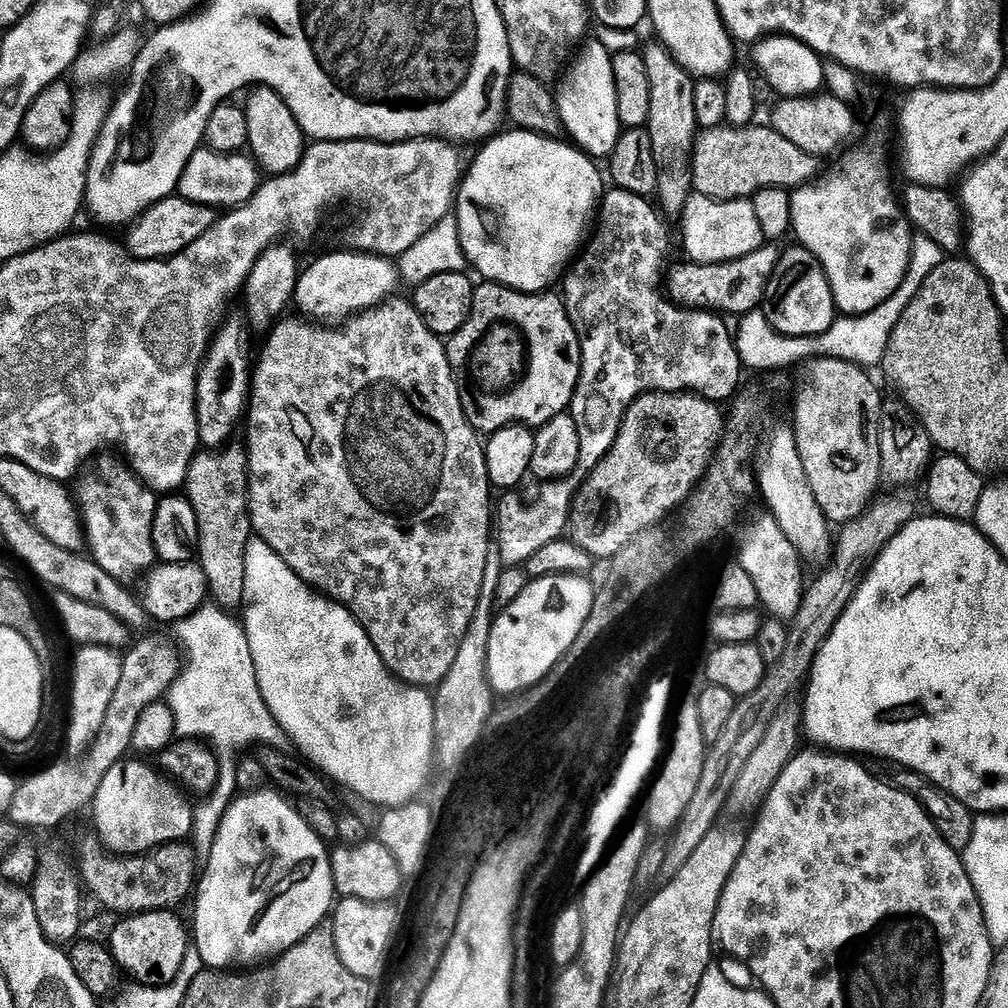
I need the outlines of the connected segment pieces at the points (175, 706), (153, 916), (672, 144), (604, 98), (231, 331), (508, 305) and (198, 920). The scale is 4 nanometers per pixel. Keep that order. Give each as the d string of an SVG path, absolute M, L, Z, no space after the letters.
M205 606L199 608L190 618L180 621L178 640L186 649L186 663L183 665L182 675L168 691L166 700L172 713L176 715L176 731L181 737L199 738L212 748L220 744L224 752L234 752L240 756L244 752L240 744L247 744L252 748L258 746L262 740L268 740L264 748L270 750L272 740L276 740L278 725L260 697L260 688L256 685L256 669L252 665L243 623L239 619L231 620L228 616L231 615L225 614L219 607Z
M172 910L138 912L119 921L111 937L110 951L121 973L129 972L135 983L146 988L164 988L174 982L190 946L189 929L176 915Z
M655 42L642 55L650 78L650 114L646 131L652 147L653 164L656 167L656 186L654 195L659 211L665 217L679 217L684 211L688 197L693 195L692 151L696 149L698 129L694 118L694 90L696 84L664 47Z
M589 39L579 49L571 67L563 73L559 81L560 89L555 89L554 92L556 109L560 111L560 121L564 123L565 133L569 137L572 135L571 139L592 158L610 157L622 133L617 94L614 90L612 57L613 53L608 52L599 40Z
M225 323L217 332L215 340L212 341L211 348L208 349L207 356L200 366L200 377L196 383L196 413L198 414L198 434L200 443L205 449L220 450L224 444L236 432L236 427L241 427L245 419L248 402L250 399L250 360L244 357L244 336L242 328L238 324Z
M480 282L472 290L472 307L466 322L456 333L447 337L446 347L448 349L448 361L452 367L452 376L456 380L456 385L460 391L460 401L464 407L464 413L468 419L468 425L477 434L491 434L512 425L523 425L525 428L538 429L550 418L558 414L568 412L574 398L575 388L578 386L580 374L580 346L579 336L575 332L574 326L568 317L568 308L559 295L553 294L533 294L530 292L515 292L512 288L506 288L503 284L493 284L491 282Z
M271 791L252 792L249 796L243 796L243 794L236 796L232 804L229 805L228 812L221 820L213 850L206 857L208 869L205 872L203 869L202 875L199 877L198 887L194 892L196 909L192 912L192 924L190 920L190 932L194 937L194 947L201 955L205 969L232 970L235 969L232 968L235 964L256 964L252 966L260 966L268 959L279 958L284 955L286 950L293 948L302 938L306 938L306 934L310 934L310 930L314 930L319 924L325 923L333 911L336 887L332 881L332 857L329 849L324 849L327 848L325 841L317 836L315 830L311 828L309 821L304 816L300 817L287 804L289 801L279 791Z

